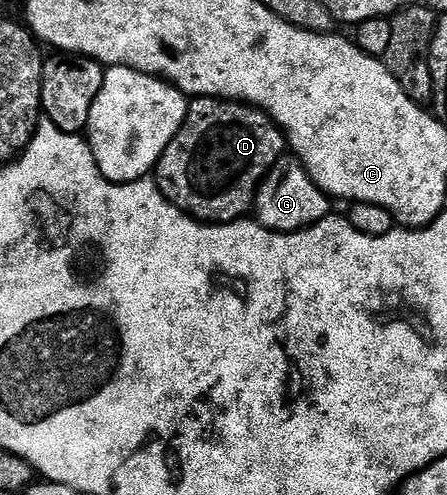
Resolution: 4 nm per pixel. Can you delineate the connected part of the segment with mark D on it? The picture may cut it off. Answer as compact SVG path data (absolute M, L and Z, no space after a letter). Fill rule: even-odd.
M194 97L189 101L183 127L157 161L155 180L161 194L176 209L183 210L196 221L227 225L230 221L242 220L248 214L245 212L254 208L259 187L277 160L286 156L286 153L285 134L267 113L239 101L226 101L220 97Z

